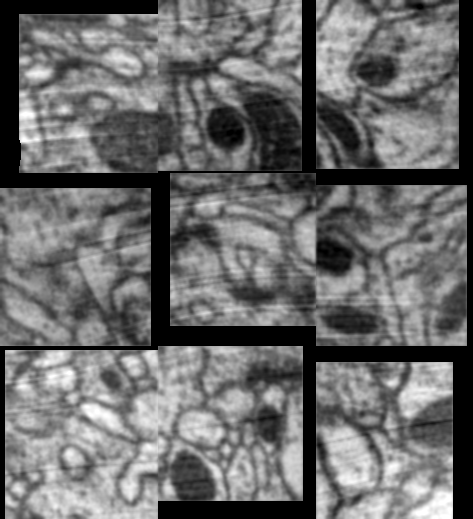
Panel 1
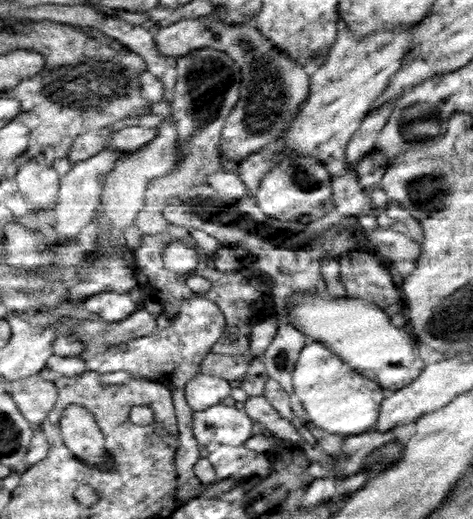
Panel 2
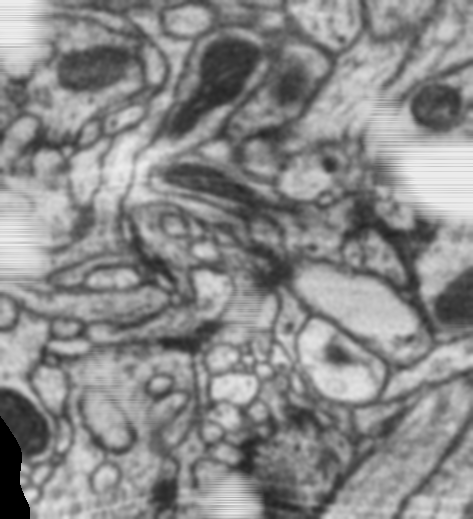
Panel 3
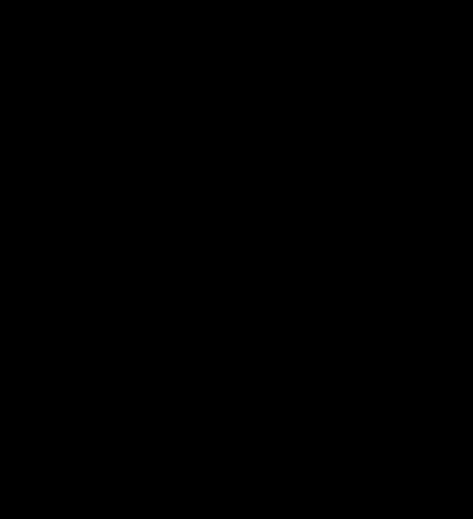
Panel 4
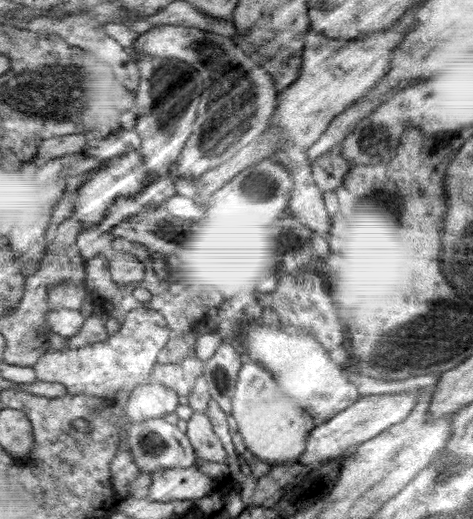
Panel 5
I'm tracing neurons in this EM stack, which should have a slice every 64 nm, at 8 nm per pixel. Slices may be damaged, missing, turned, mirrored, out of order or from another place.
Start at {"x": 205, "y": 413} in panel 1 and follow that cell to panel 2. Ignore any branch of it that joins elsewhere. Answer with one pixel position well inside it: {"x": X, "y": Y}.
{"x": 205, "y": 392}

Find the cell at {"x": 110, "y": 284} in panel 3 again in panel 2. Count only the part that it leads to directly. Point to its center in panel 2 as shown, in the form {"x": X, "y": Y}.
{"x": 111, "y": 306}

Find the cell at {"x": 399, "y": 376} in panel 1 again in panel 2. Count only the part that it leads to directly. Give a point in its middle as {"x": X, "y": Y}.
{"x": 404, "y": 252}

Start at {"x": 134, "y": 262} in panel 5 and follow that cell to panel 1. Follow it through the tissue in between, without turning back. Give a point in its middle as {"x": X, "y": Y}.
{"x": 133, "y": 287}

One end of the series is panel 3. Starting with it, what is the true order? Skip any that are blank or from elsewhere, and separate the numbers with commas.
3, 2, 5, 1

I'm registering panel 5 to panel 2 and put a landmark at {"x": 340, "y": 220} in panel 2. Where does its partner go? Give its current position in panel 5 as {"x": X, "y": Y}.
{"x": 288, "y": 231}

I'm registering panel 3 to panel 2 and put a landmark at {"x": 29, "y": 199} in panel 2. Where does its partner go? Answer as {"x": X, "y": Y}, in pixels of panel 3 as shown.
{"x": 42, "y": 187}

